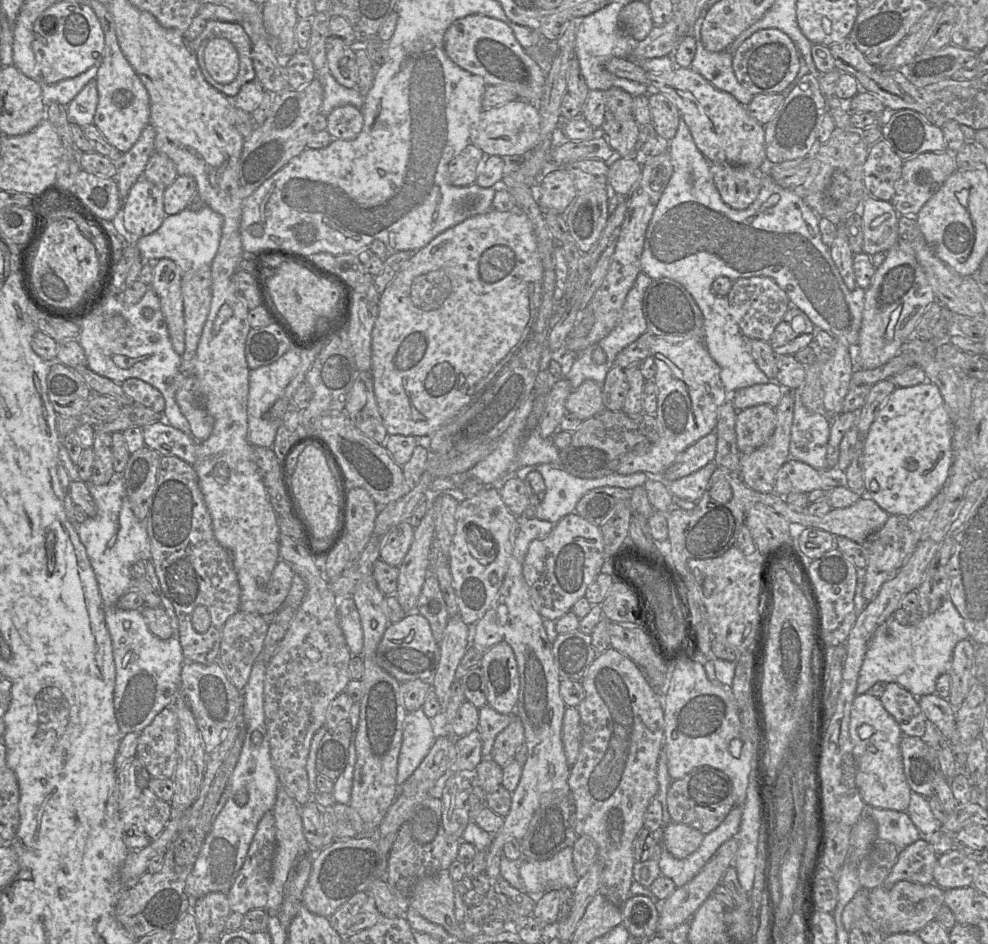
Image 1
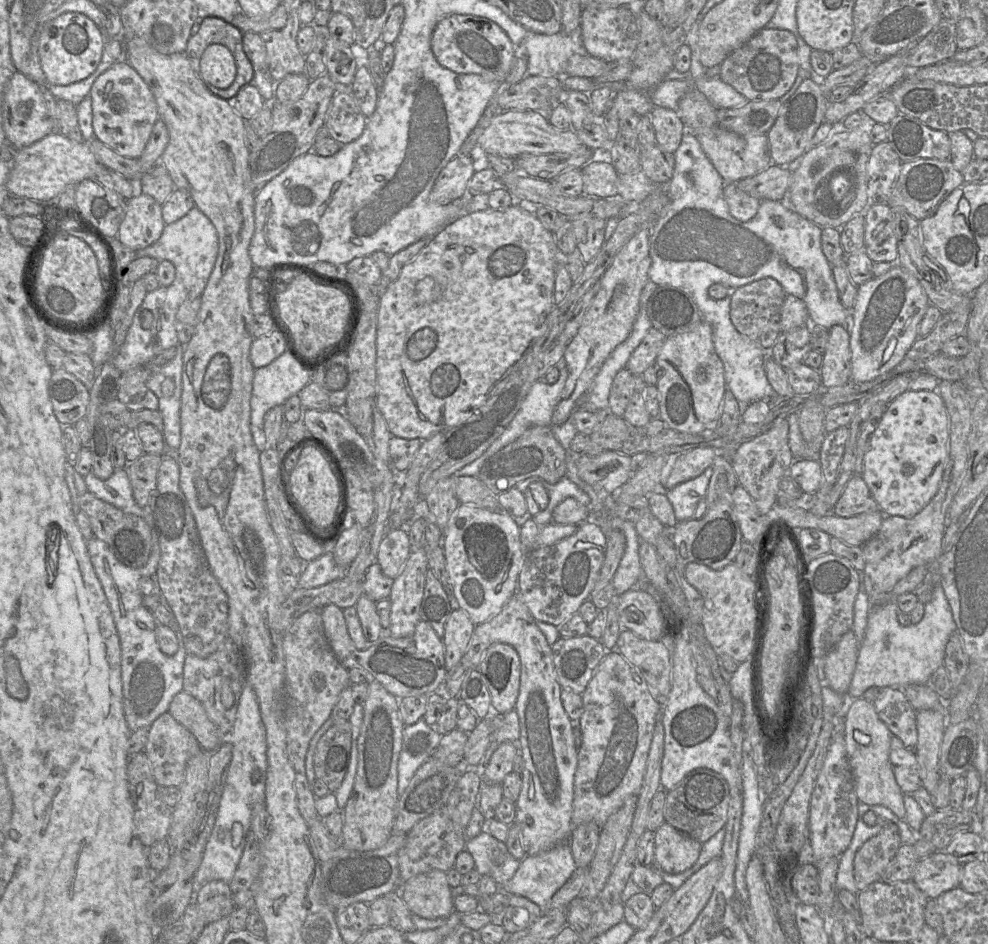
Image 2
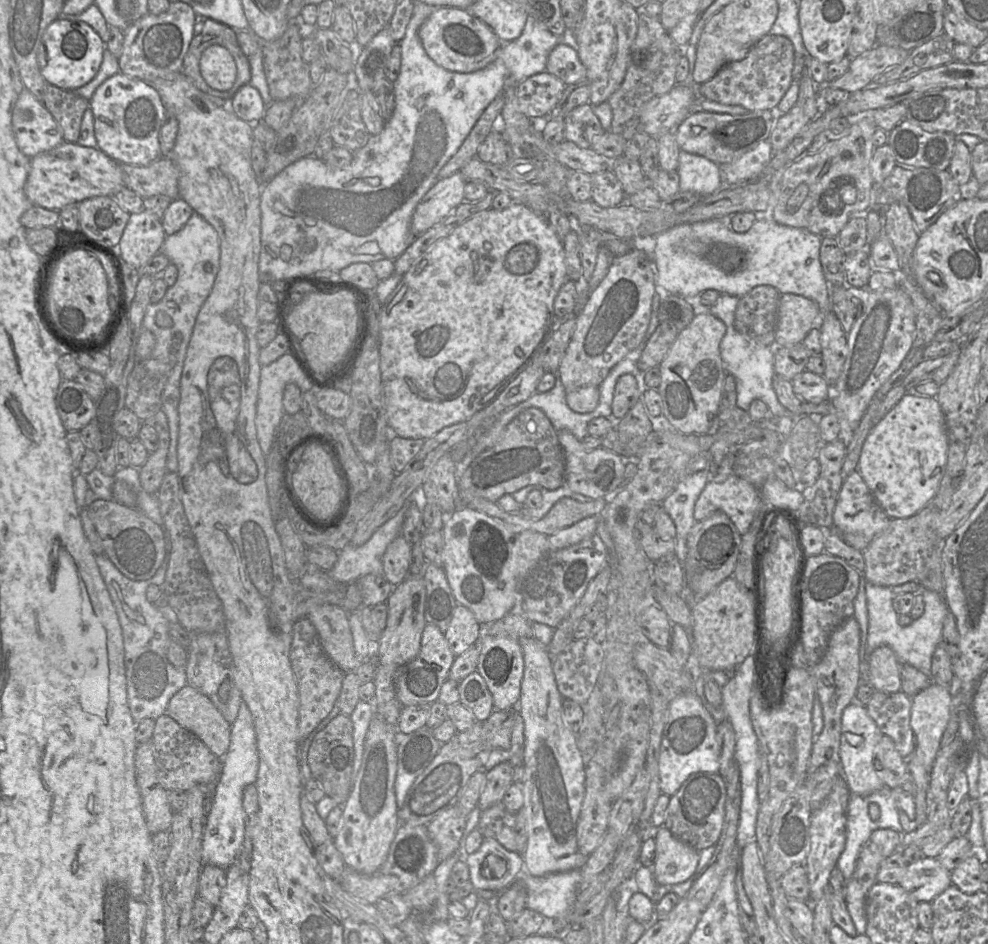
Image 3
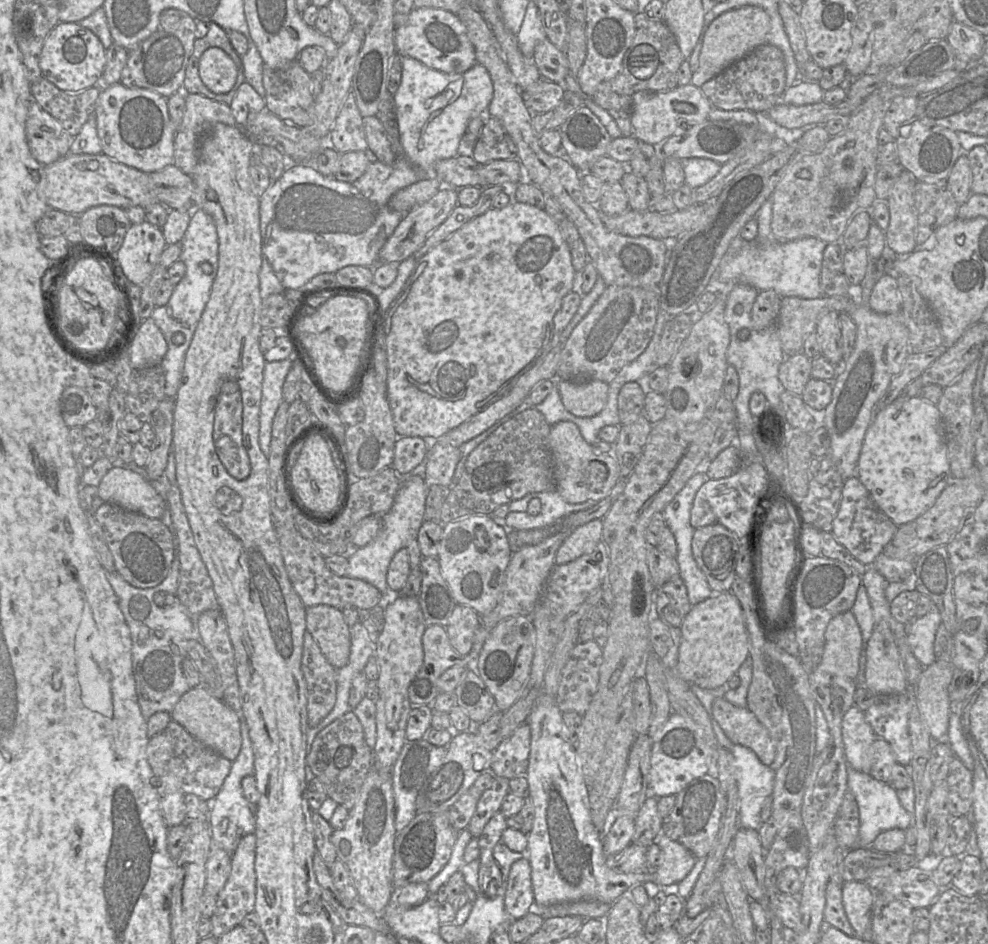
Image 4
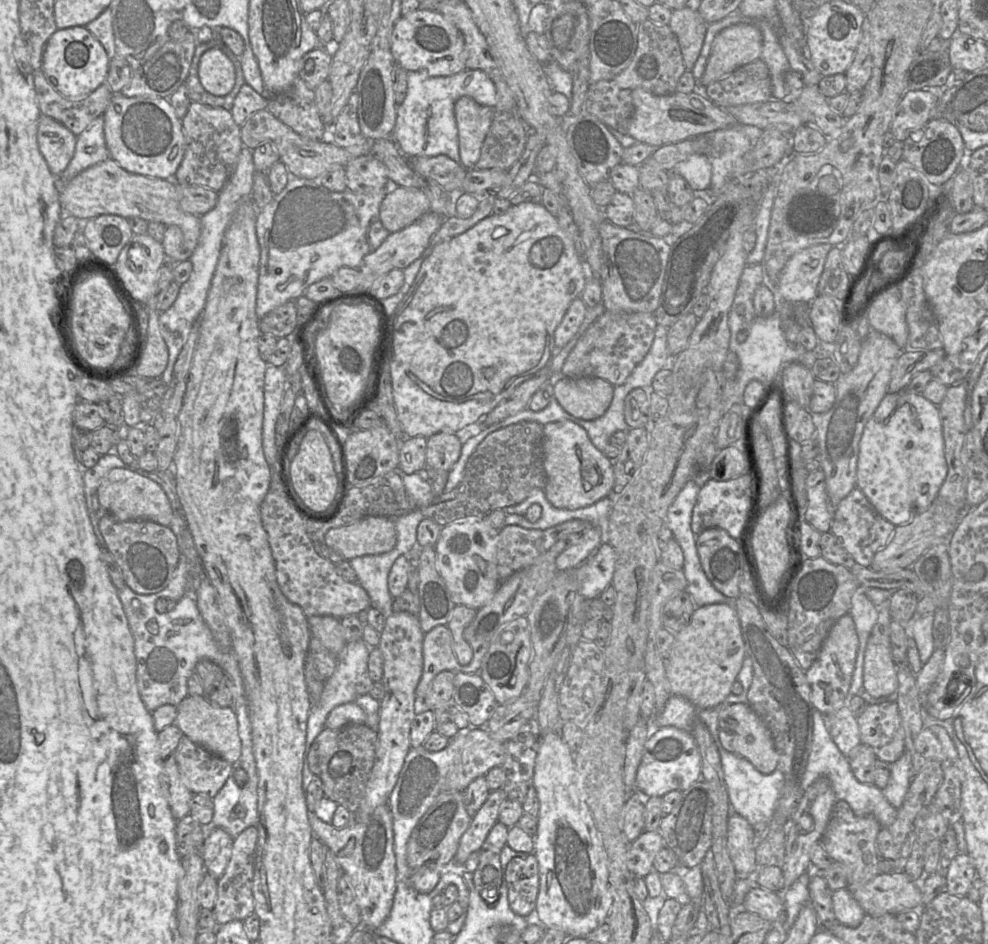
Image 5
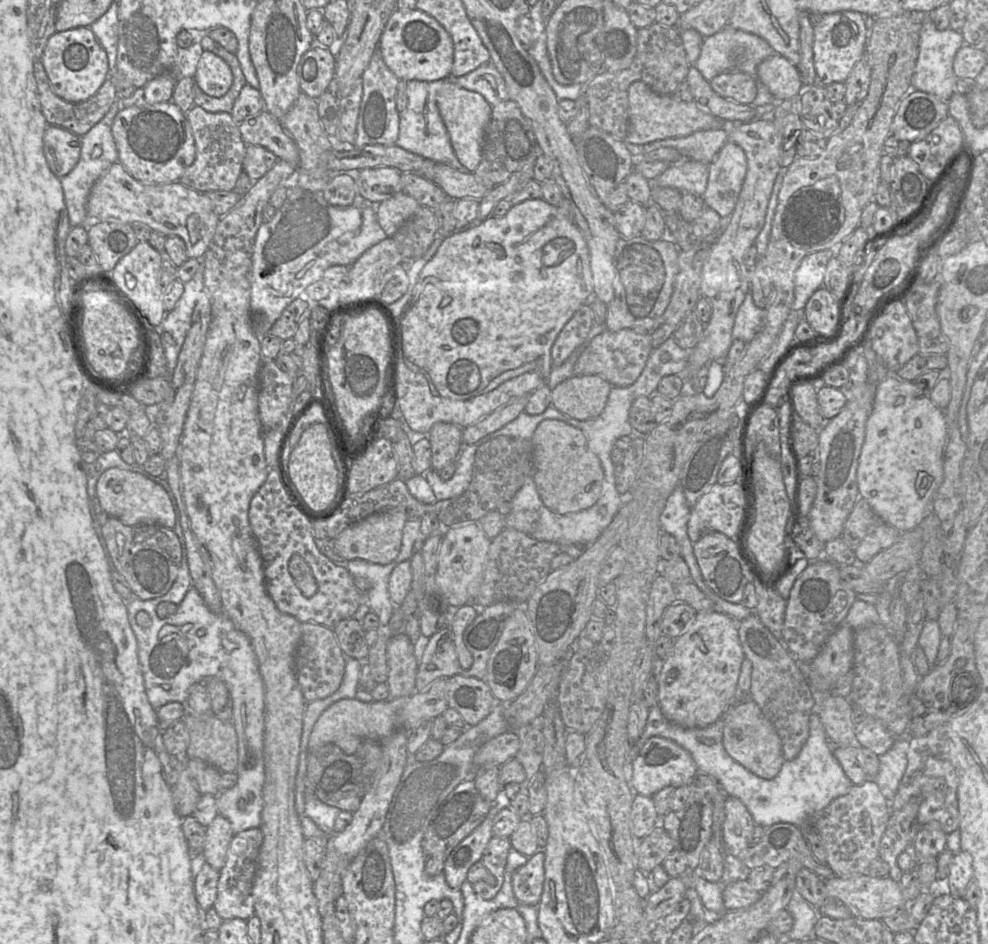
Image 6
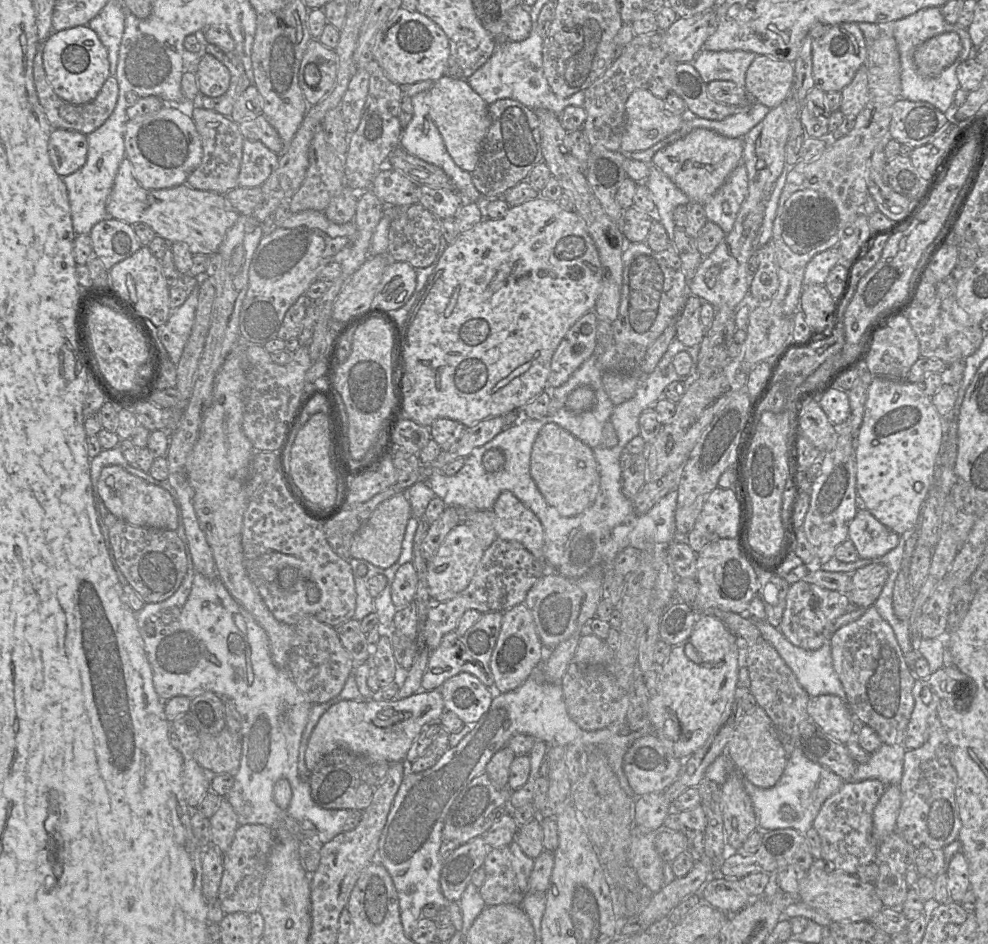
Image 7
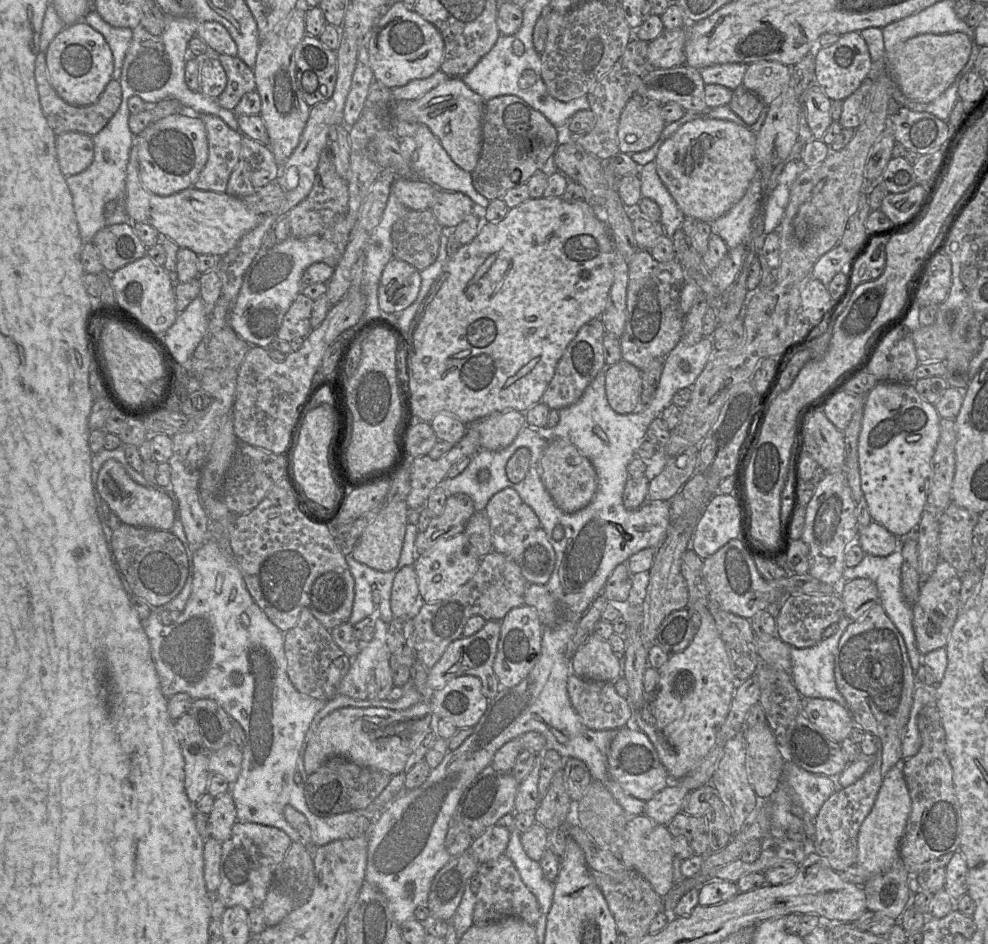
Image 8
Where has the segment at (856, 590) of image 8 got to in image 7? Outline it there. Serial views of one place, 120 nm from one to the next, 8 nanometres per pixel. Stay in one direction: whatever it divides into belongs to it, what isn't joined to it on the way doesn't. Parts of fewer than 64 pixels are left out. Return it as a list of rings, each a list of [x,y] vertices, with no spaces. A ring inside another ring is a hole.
[[[872,562],[851,574],[852,589],[845,593],[851,604],[867,609],[873,606],[888,578],[888,569],[880,562]]]

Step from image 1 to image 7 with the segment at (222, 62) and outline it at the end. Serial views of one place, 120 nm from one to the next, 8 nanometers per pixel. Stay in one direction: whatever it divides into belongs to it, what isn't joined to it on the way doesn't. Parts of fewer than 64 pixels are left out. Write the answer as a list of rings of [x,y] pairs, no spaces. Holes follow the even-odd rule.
[[[206,53],[198,65],[196,79],[200,96],[219,97],[229,88],[230,72],[217,58]]]

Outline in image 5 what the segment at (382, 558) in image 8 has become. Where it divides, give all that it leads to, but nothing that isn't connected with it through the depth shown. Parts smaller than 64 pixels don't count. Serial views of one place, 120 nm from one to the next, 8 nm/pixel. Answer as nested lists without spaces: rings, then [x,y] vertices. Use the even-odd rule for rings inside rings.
[[[365,517],[355,523],[330,529],[325,535],[325,542],[347,561],[384,554],[396,545],[395,521],[389,517]]]

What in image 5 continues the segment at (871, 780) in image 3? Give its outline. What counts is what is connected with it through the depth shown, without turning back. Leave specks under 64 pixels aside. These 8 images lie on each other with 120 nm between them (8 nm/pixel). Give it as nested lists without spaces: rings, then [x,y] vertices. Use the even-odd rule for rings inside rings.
[[[847,703],[832,715],[825,716],[828,716],[828,730],[833,741],[847,757],[857,745],[861,744],[857,718]]]

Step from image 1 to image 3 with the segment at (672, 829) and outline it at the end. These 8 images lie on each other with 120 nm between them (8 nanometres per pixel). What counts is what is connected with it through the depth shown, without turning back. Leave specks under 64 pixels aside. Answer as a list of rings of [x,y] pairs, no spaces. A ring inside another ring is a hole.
[[[664,826],[654,829],[656,859],[652,872],[657,883],[678,884],[690,878],[699,862],[700,853],[674,837]]]

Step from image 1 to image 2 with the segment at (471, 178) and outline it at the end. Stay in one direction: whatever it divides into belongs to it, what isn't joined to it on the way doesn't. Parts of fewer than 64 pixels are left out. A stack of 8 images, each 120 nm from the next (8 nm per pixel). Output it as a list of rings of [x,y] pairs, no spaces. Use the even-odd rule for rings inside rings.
[[[459,152],[440,172],[430,193],[430,200],[447,205],[462,198],[468,192],[468,182],[474,173],[472,157]]]

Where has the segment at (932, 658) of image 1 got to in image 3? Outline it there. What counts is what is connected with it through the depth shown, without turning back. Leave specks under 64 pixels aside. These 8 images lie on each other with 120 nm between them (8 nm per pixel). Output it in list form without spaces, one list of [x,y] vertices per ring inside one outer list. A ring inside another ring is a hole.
[[[866,581],[865,594],[868,611],[868,632],[865,650],[865,659],[860,661],[861,683],[868,682],[870,654],[880,646],[889,646],[895,653],[900,664],[910,664],[922,673],[929,675],[932,666],[932,656],[942,640],[942,629],[944,619],[950,610],[942,595],[931,591],[921,590],[923,596],[924,612],[911,624],[902,627],[898,623],[898,614],[892,606],[892,600],[895,597],[890,588],[879,586]]]

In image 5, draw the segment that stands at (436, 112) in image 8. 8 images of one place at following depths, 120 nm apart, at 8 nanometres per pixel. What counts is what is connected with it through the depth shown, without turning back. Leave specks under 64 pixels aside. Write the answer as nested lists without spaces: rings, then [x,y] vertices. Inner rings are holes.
[[[463,96],[454,105],[458,129],[460,164],[475,169],[484,139],[494,116],[494,108],[483,106],[471,97]]]

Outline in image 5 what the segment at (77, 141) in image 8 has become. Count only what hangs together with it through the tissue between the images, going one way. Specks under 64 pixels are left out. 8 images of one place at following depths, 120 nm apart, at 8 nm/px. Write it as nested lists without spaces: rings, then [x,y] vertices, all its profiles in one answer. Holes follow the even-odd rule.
[[[41,115],[37,142],[48,169],[59,176],[69,165],[75,152],[77,136],[56,120]]]

